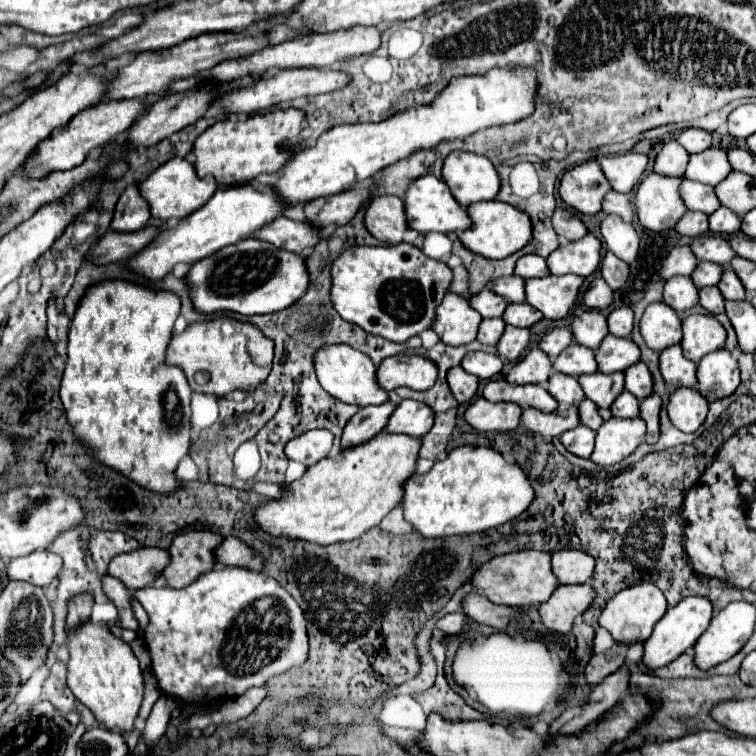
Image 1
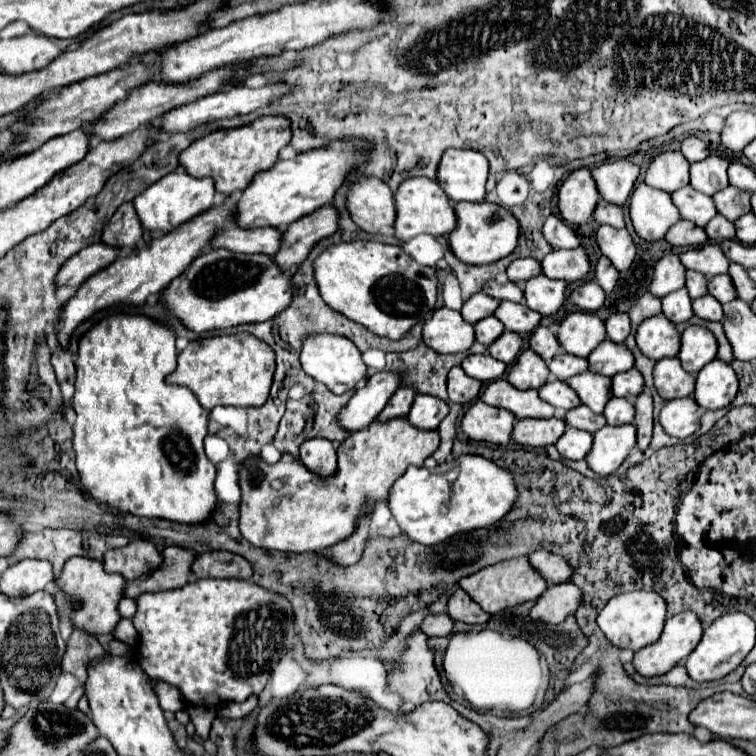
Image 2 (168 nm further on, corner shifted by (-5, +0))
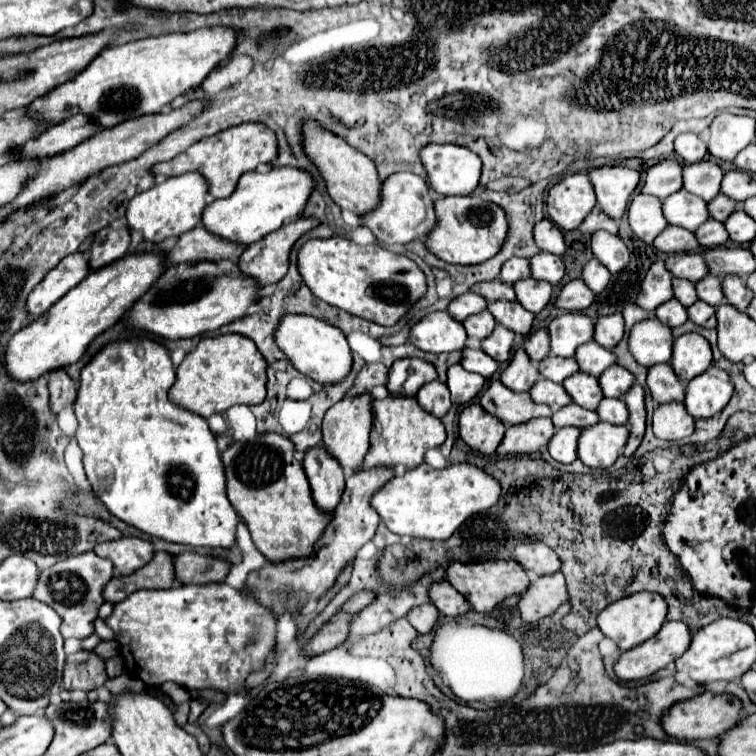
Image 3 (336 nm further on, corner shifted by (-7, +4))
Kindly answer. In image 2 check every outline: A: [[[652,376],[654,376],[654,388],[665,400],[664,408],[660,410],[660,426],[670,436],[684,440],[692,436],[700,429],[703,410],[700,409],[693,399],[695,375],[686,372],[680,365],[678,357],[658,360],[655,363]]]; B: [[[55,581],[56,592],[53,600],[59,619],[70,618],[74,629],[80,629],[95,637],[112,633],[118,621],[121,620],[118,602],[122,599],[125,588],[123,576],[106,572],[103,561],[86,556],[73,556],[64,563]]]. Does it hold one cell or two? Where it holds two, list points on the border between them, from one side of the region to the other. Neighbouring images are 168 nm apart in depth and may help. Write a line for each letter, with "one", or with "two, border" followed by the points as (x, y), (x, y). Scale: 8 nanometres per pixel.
A: two, border (692, 397), (678, 397), (665, 401)
B: one

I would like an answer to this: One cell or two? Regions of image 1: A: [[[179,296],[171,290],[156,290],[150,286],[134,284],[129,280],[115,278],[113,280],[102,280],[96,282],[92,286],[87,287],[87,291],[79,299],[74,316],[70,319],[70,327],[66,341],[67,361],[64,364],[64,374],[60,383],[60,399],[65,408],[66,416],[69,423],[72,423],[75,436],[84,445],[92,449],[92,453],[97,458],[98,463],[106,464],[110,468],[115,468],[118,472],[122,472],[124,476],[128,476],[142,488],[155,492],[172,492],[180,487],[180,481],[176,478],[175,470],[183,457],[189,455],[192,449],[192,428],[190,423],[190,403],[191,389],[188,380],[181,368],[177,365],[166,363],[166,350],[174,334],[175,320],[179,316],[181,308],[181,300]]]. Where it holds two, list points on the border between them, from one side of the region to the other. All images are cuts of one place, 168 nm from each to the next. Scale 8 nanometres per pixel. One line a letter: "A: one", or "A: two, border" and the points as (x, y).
A: one

